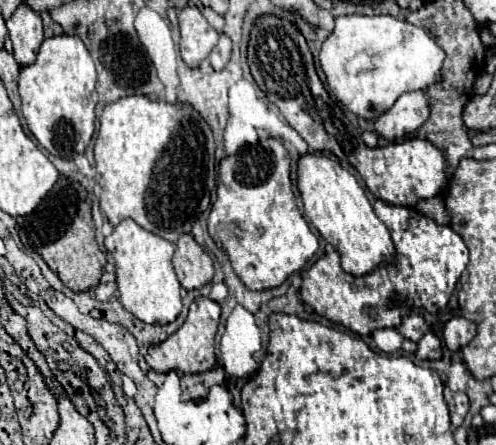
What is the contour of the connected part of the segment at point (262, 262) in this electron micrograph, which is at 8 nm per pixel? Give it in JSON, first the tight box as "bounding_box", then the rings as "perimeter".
{"bounding_box":[208,140,318,290],"perimeter":[[[260,140],[256,146],[246,146],[238,154],[222,158],[218,198],[208,214],[208,232],[212,240],[226,250],[234,272],[250,290],[270,290],[280,286],[316,254],[318,238],[312,234],[296,206],[296,196],[290,182],[290,156],[280,140]]]}

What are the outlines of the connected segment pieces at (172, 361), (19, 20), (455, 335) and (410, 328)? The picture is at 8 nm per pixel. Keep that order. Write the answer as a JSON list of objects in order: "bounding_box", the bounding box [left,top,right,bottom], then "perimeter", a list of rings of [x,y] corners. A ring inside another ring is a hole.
[{"bounding_box":[146,296,220,372],"perimeter":[[[198,296],[192,304],[190,304],[190,312],[184,320],[184,324],[172,334],[168,336],[168,340],[160,342],[160,344],[152,344],[146,352],[146,362],[150,368],[154,368],[156,372],[206,372],[212,370],[216,366],[216,354],[214,354],[214,338],[216,338],[216,328],[218,328],[218,318],[220,318],[220,306],[218,302]]]},{"bounding_box":[6,4,44,64],"perimeter":[[[20,4],[10,20],[6,20],[8,36],[14,46],[14,58],[18,64],[32,64],[36,52],[44,40],[42,18],[28,4]]]},{"bounding_box":[444,316,476,350],"perimeter":[[[454,316],[446,322],[444,342],[450,350],[464,348],[476,336],[476,324],[464,316]]]},{"bounding_box":[398,314,428,342],"perimeter":[[[412,314],[412,316],[408,316],[408,318],[402,320],[402,324],[400,324],[398,330],[404,334],[404,338],[418,342],[418,340],[428,332],[428,324],[424,322],[422,316]]]}]

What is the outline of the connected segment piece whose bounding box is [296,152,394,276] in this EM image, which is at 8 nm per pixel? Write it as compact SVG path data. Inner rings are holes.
M322 152L302 154L298 160L296 186L304 204L304 214L312 226L328 240L342 258L342 268L348 274L362 276L384 262L392 262L394 246L388 228L374 214L372 204L358 180L336 160Z

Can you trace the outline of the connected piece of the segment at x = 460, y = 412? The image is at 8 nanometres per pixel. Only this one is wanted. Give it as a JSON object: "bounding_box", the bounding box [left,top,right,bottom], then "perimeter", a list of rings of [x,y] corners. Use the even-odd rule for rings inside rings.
{"bounding_box":[446,388,470,428],"perimeter":[[[446,388],[446,402],[448,402],[448,406],[450,406],[452,426],[458,428],[458,426],[464,422],[464,416],[468,414],[468,408],[470,408],[468,396],[466,396],[466,392],[450,392],[450,390]]]}

